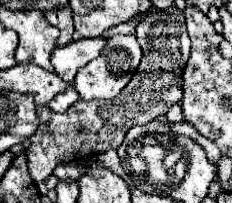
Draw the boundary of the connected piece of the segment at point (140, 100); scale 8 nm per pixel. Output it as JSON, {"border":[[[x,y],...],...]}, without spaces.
{"border":[[[147,16],[139,22],[135,34],[141,44],[143,58],[133,74],[133,80],[127,84],[125,92],[117,96],[117,100],[77,100],[63,114],[49,110],[49,106],[37,106],[41,124],[31,136],[31,146],[27,148],[29,174],[35,182],[47,180],[59,164],[93,158],[109,148],[119,148],[129,128],[135,124],[147,124],[159,114],[165,114],[167,106],[181,102],[181,76],[191,48],[191,40],[181,20],[169,20],[169,16]]]}

